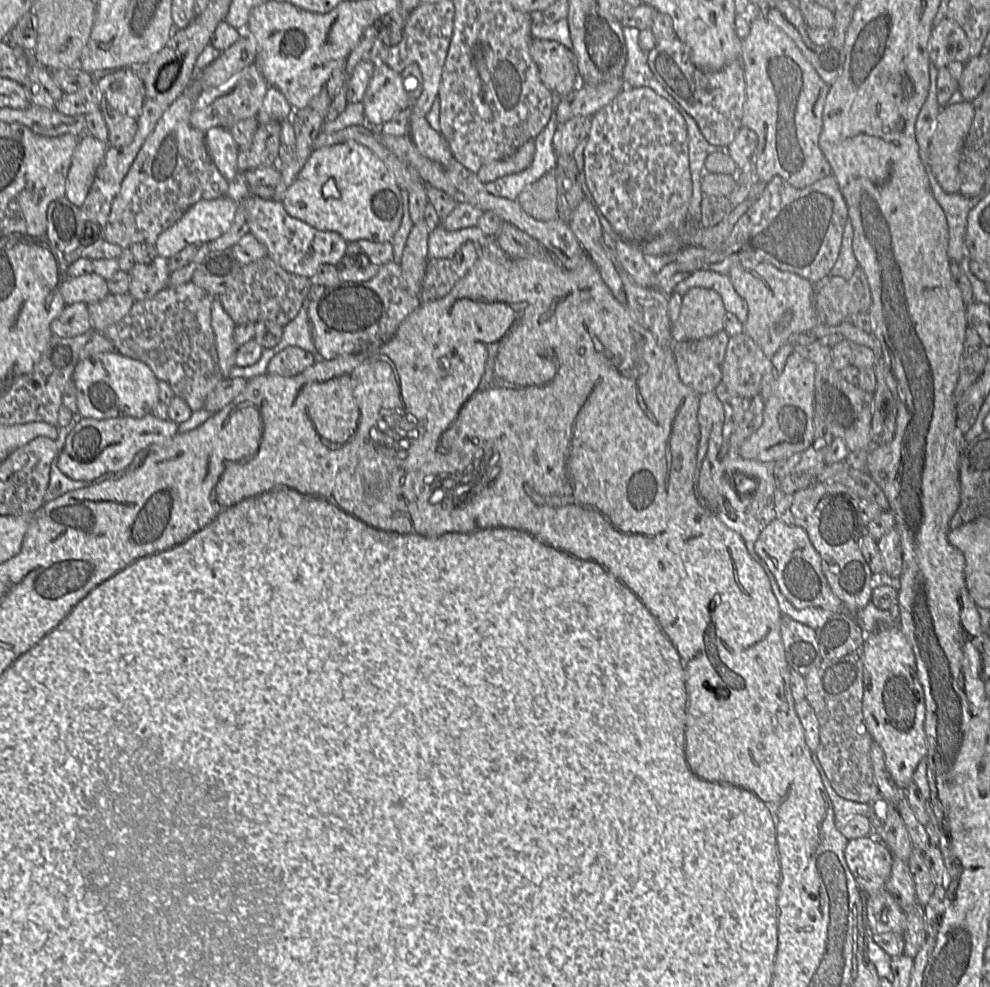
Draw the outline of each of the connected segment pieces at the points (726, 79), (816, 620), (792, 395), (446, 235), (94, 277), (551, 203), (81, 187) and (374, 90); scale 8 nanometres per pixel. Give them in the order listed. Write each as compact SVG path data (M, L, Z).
M678 38L657 42L655 47L647 52L647 63L666 92L695 120L708 143L726 148L734 140L742 127L743 105L746 97L744 71L739 61L730 62L718 71L702 70L694 65L687 48Z
M768 572L768 576L772 591L777 599L782 614L790 616L797 622L802 623L814 630L817 630L823 627L826 622L836 613L832 610L819 607L796 607L780 592L779 586L772 574Z
M792 353L788 357L783 371L779 373L773 384L770 397L765 400L761 426L743 442L738 450L742 458L760 462L778 462L811 445L814 436L815 371L815 365L798 354Z
M439 225L429 233L428 258L452 258L466 242L473 242L478 248L486 248L493 240L478 227L449 231Z
M96 273L66 279L61 288L65 304L95 304L104 300L109 294L108 281Z
M554 172L544 175L526 187L516 201L525 213L535 220L546 222L559 219L557 181Z
M84 135L80 138L72 155L65 195L75 206L83 205L108 148L108 143L93 136Z
M375 63L373 77L363 97L366 123L379 132L379 128L403 110L409 110L413 101L409 98L399 73L383 63Z

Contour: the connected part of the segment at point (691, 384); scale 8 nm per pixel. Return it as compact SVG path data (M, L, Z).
M721 330L699 340L672 343L681 382L702 396L721 384L722 363L729 335Z

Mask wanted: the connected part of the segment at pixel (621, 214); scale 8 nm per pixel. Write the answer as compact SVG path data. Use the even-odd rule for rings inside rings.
M648 87L624 88L609 104L599 109L591 117L591 127L586 138L586 147L584 149L583 166L584 182L590 192L592 203L599 208L613 230L622 240L639 245L665 232L677 231L677 229L680 229L684 224L687 224L686 221L688 219L693 184L689 169L689 152L685 120L677 109L652 89Z

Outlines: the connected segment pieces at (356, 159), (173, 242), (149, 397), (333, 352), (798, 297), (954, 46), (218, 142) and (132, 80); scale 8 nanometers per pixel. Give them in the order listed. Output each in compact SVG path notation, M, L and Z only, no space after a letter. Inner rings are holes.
M354 141L313 150L293 183L286 189L281 203L291 217L317 230L338 233L347 243L358 240L391 242L403 215L408 211L406 191L397 185L385 164L370 149Z
M225 196L196 203L174 225L158 236L154 244L158 257L168 260L186 246L209 244L219 238L232 225L238 206L239 203Z
M116 351L99 353L80 360L73 374L77 388L78 413L83 418L106 420L132 417L141 419L152 414L160 403L159 380L145 363Z
M393 260L381 265L371 280L341 282L336 287L326 288L323 296L308 306L317 360L374 353L394 336L400 324L420 305L419 296L407 290L400 265Z
M759 261L737 263L727 275L747 304L743 332L751 337L768 358L771 359L793 336L809 332L818 325L813 305L813 283L807 279Z
M950 19L940 20L931 31L929 56L937 68L945 68L950 62L967 62L972 56L964 30Z
M215 127L205 133L205 142L208 153L220 171L229 181L240 175L238 156L240 149L227 128Z
M118 69L95 80L100 94L100 110L108 127L113 127L125 118L138 119L142 114L145 90L137 69Z

